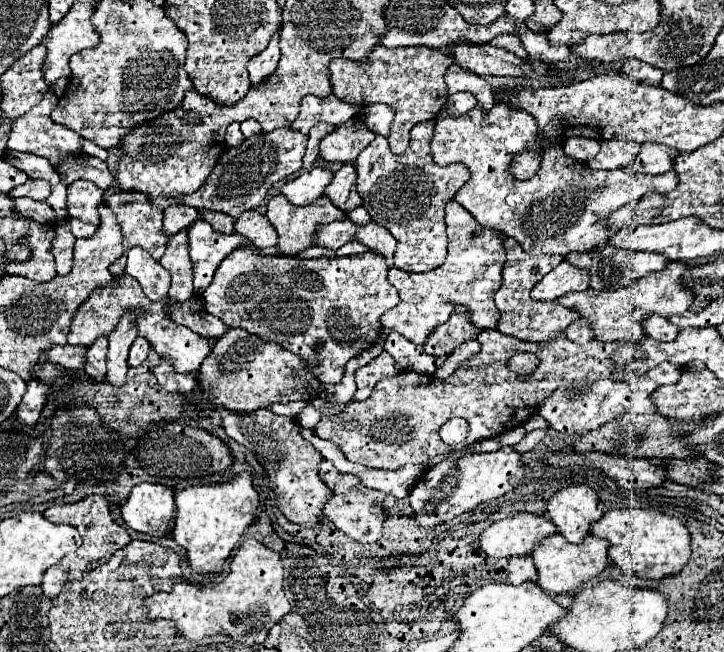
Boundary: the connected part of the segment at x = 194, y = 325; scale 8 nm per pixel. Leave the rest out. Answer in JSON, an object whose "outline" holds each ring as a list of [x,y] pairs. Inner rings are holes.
{"outline":[[[194,296],[192,302],[178,302],[176,306],[172,306],[170,318],[178,320],[178,324],[192,328],[192,332],[196,332],[208,340],[220,338],[220,336],[224,336],[224,332],[228,332],[228,328],[224,326],[222,320],[218,320],[216,316],[212,316],[204,310],[204,300],[198,296]]]}

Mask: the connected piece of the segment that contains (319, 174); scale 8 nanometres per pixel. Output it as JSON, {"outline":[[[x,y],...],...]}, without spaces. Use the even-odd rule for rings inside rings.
{"outline":[[[314,166],[308,172],[300,174],[298,178],[286,182],[280,188],[280,194],[284,194],[292,204],[308,206],[324,194],[324,188],[330,184],[332,176],[334,176],[334,172],[330,168]]]}

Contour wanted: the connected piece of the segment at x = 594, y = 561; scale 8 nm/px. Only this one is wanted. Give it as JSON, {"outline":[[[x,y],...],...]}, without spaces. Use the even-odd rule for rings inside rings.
{"outline":[[[558,532],[552,536],[546,536],[540,544],[536,544],[536,548],[532,552],[532,560],[540,574],[538,584],[546,592],[552,592],[552,594],[566,594],[570,590],[576,590],[578,586],[582,586],[584,582],[588,582],[590,578],[594,578],[608,566],[606,550],[608,550],[608,540],[596,538],[592,534],[584,536],[582,544],[570,544]]]}

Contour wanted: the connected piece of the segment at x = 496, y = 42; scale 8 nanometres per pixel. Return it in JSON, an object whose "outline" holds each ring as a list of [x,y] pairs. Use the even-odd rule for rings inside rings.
{"outline":[[[498,36],[498,38],[494,38],[494,40],[490,40],[488,44],[492,44],[492,46],[498,46],[498,48],[506,48],[508,52],[512,52],[512,54],[516,54],[518,58],[526,58],[526,52],[524,52],[524,48],[522,48],[522,44],[520,44],[520,40],[516,40],[516,36]]]}

